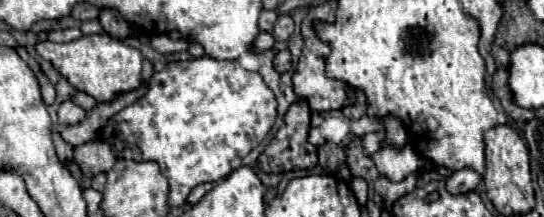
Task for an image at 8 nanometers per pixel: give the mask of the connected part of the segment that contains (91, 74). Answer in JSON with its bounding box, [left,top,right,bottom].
[35,34,143,102]

